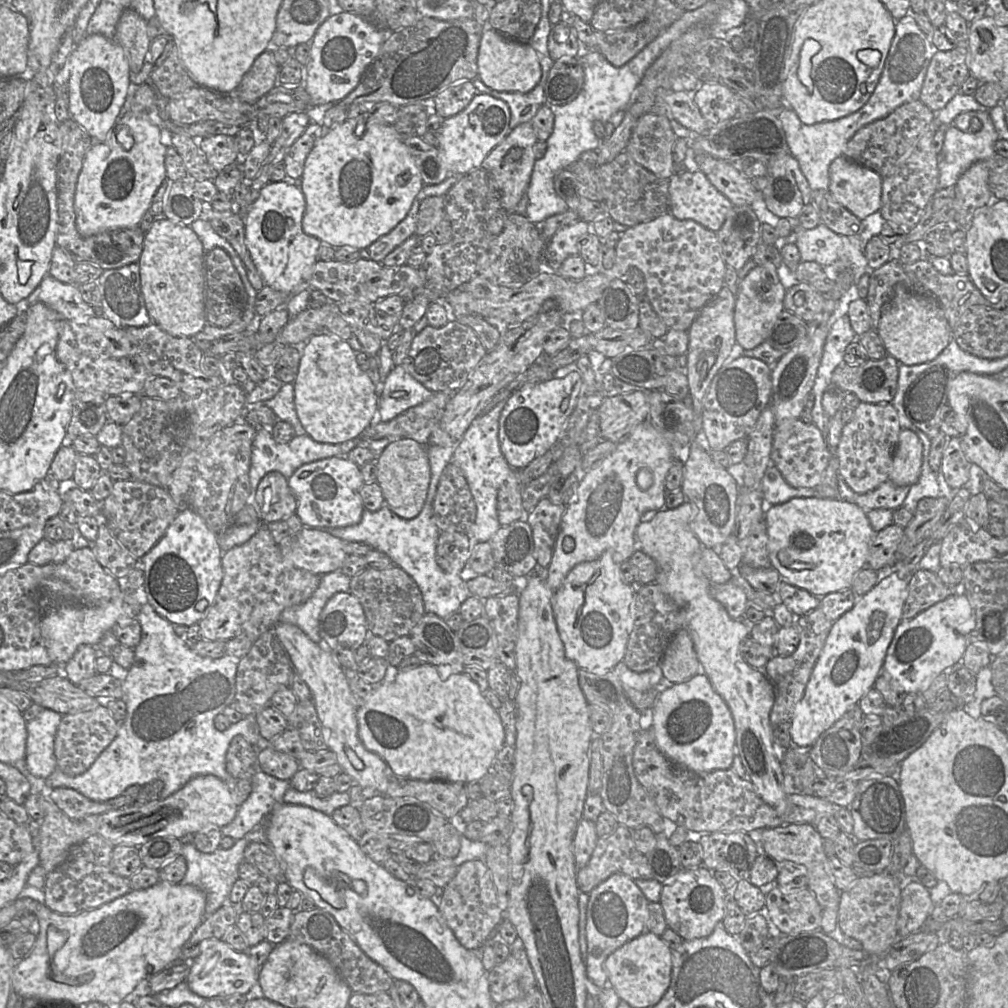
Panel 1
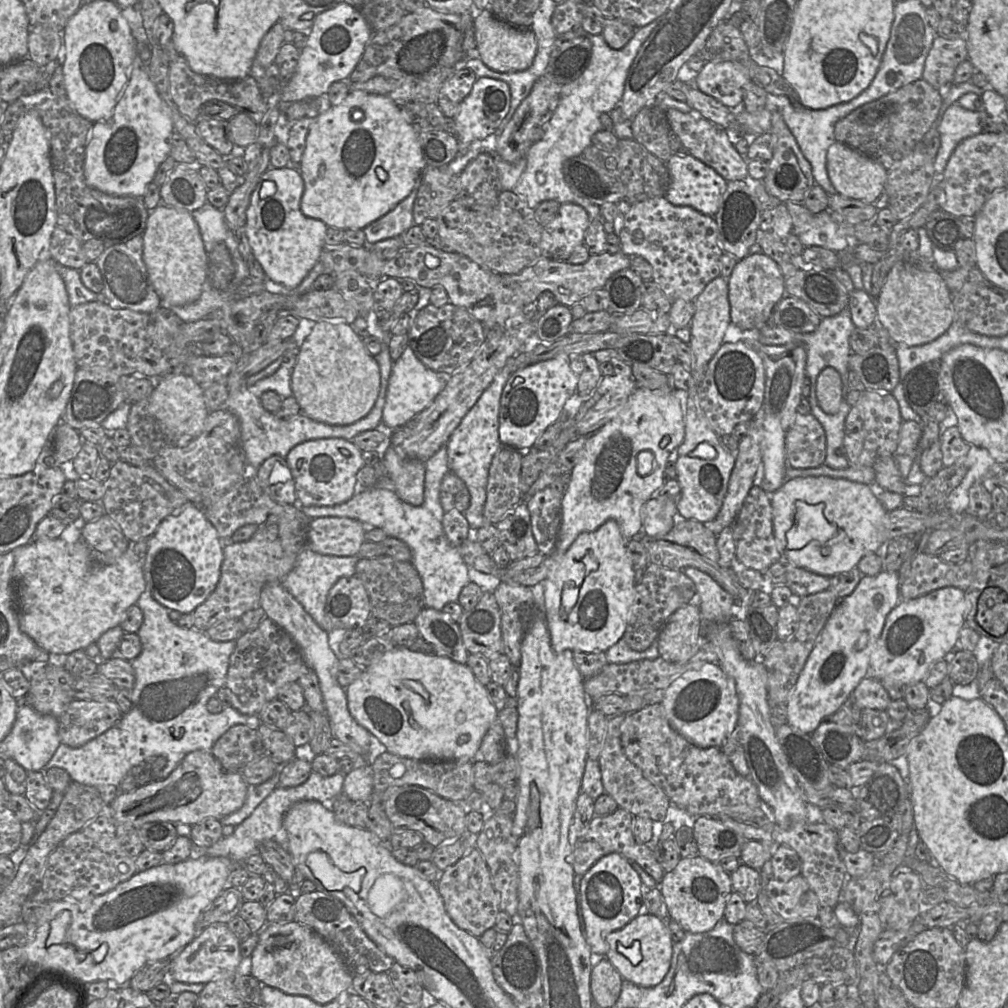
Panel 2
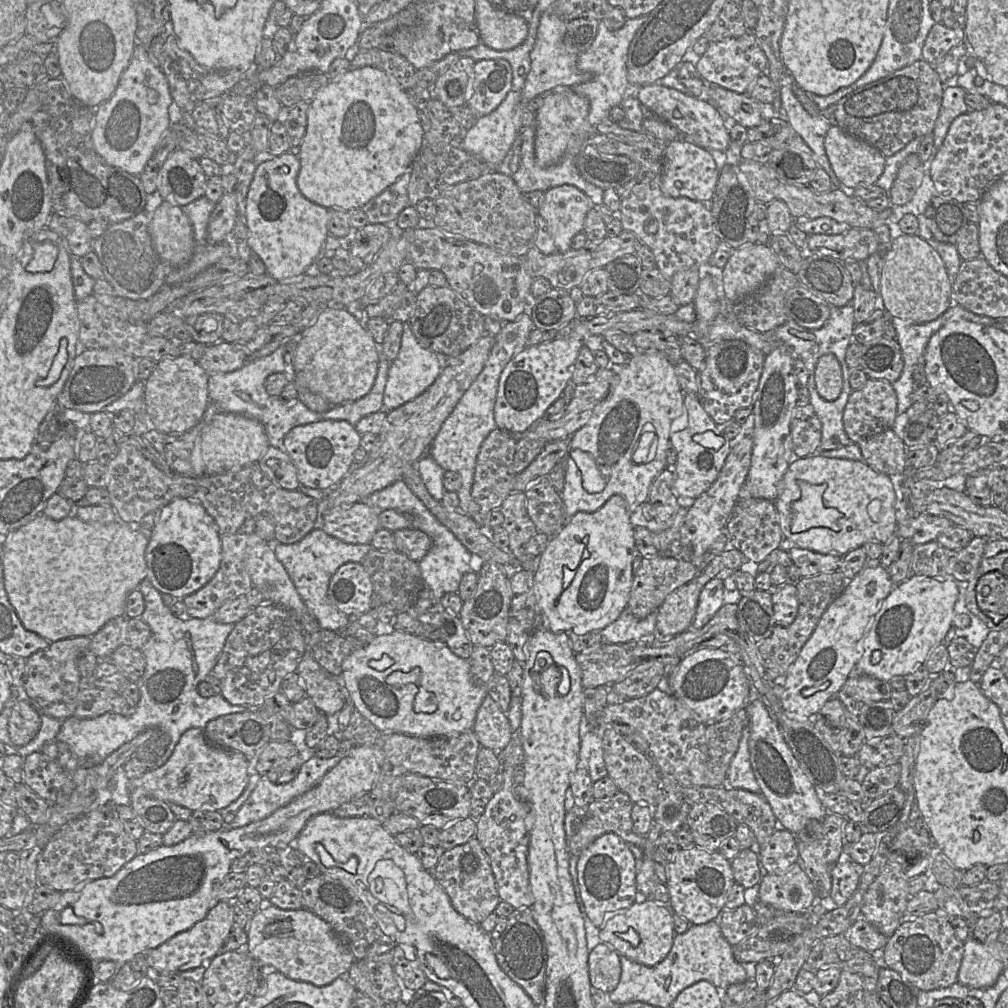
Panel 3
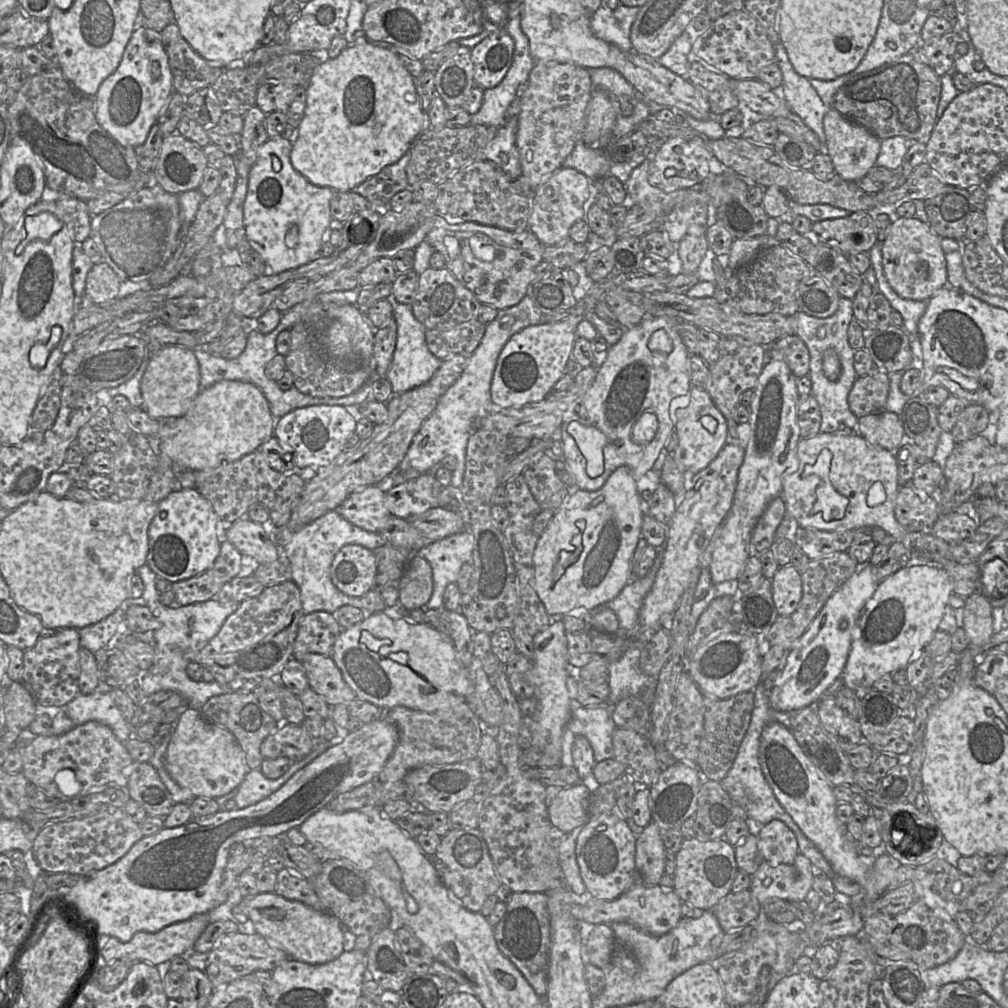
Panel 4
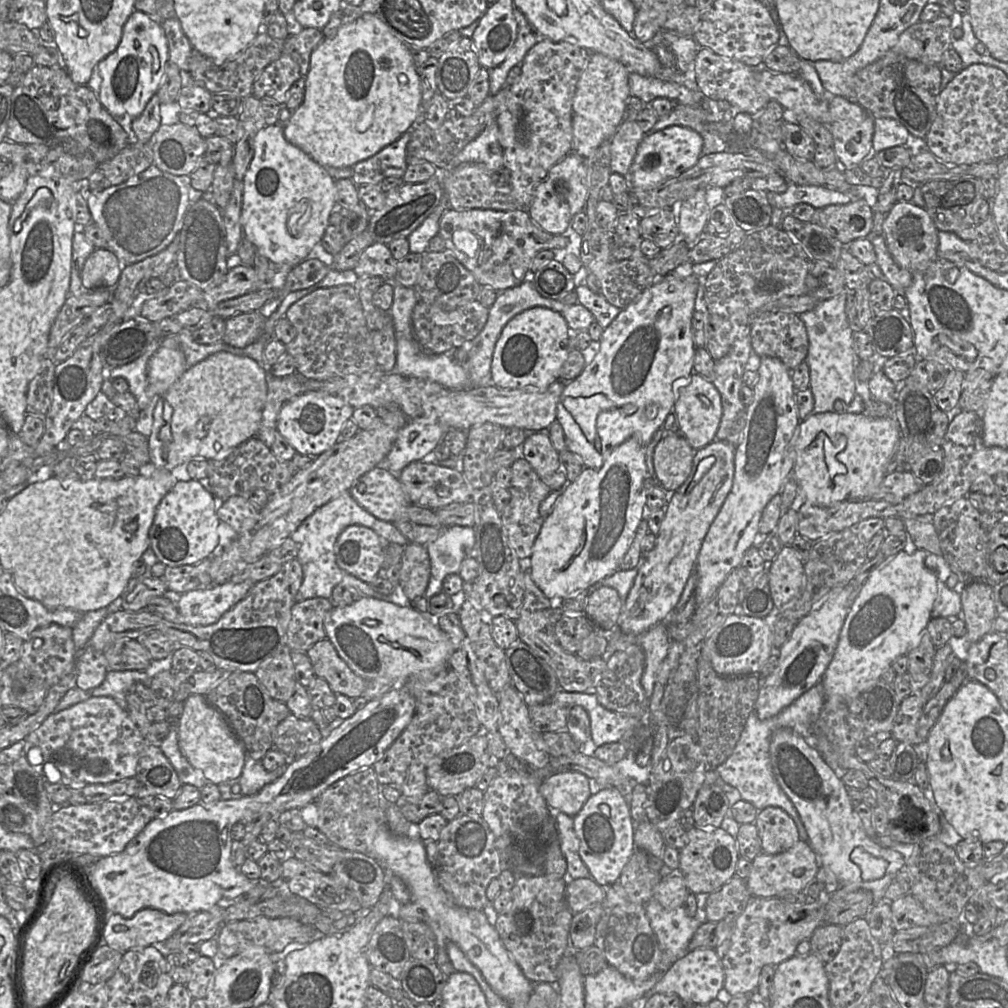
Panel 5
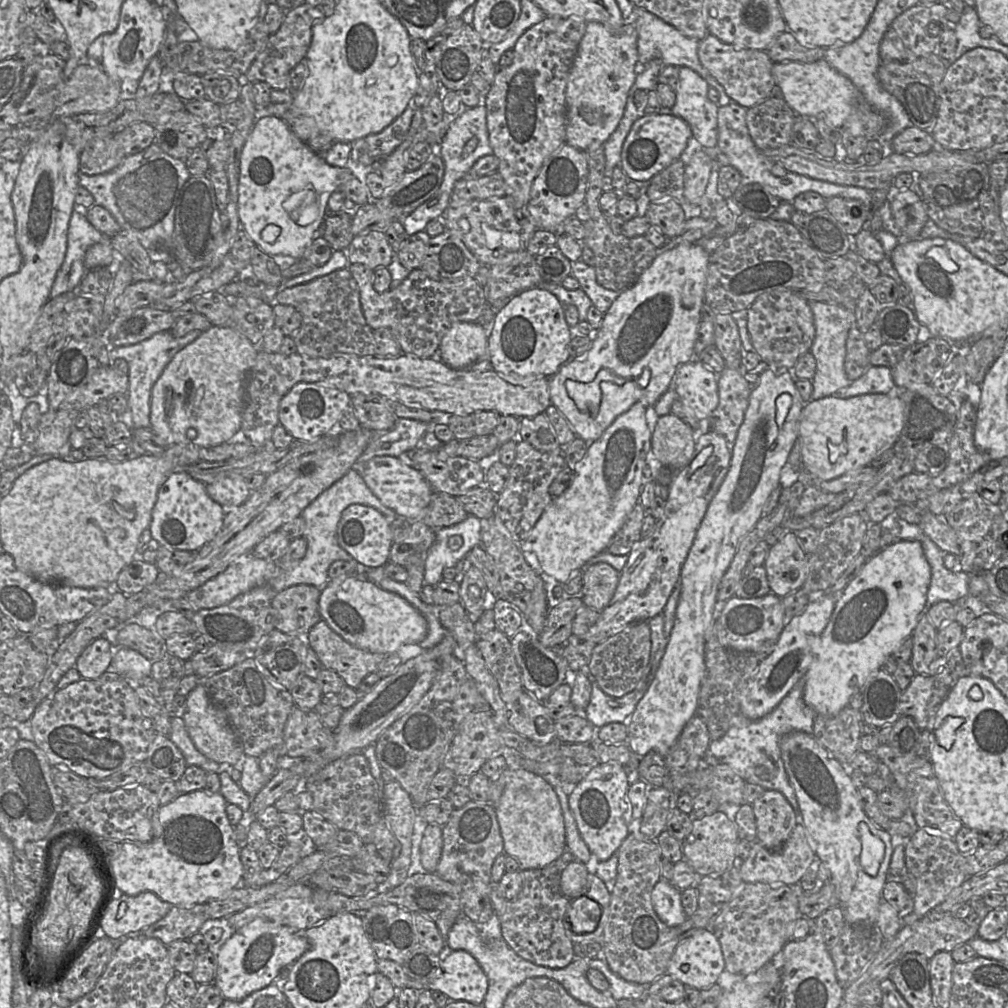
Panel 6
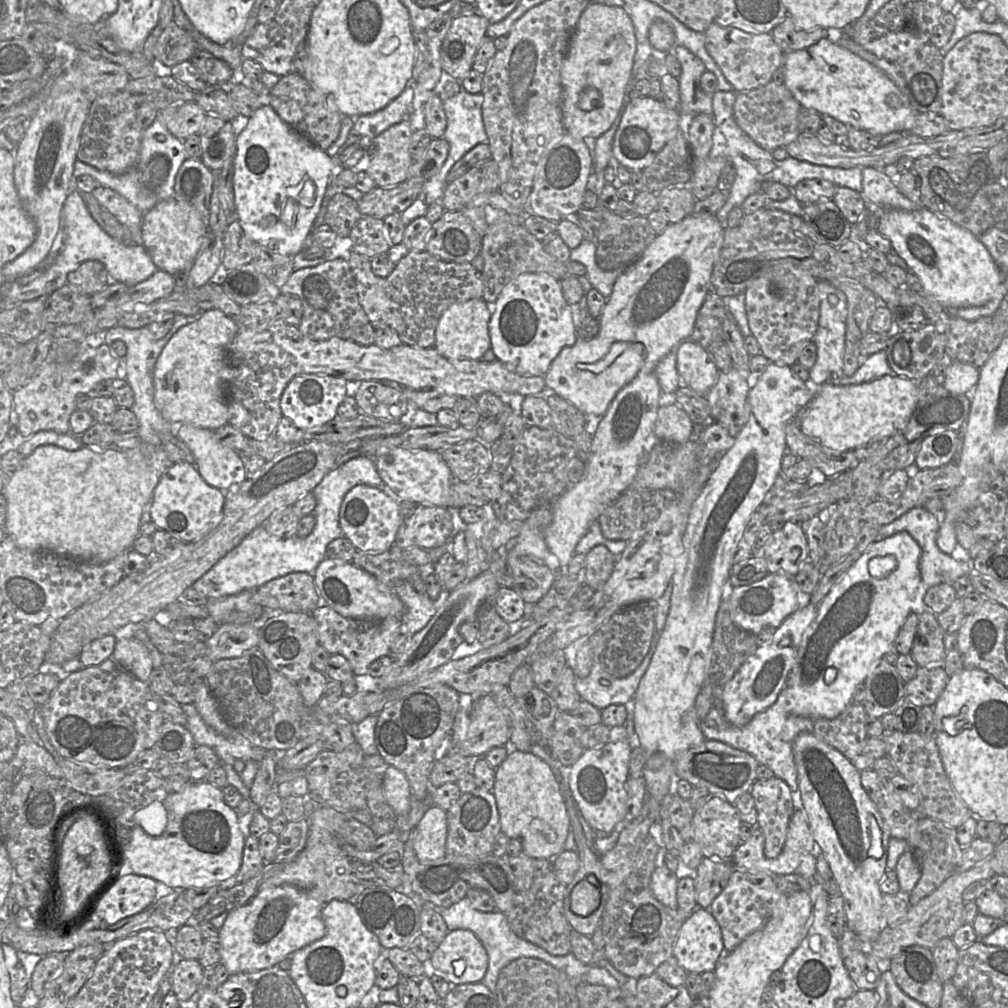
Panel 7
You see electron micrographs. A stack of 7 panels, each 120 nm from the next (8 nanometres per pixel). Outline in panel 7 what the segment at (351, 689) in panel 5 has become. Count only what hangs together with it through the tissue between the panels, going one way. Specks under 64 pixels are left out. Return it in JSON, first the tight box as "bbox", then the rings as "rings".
{"bbox":[312,605,401,677],"rings":[[[319,605],[312,613],[317,625],[318,643],[330,655],[344,656],[355,677],[365,677],[369,665],[383,656],[390,656],[391,644],[400,634],[401,617],[388,616],[381,620],[346,618],[326,605]]]}

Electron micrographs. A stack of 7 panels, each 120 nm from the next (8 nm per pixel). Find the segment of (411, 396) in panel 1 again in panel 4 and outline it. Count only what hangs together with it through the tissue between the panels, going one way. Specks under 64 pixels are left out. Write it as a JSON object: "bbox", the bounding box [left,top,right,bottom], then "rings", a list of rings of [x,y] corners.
{"bbox":[387,293,442,394],"rings":[[[392,293],[388,300],[394,308],[393,318],[397,323],[397,344],[387,378],[396,394],[402,394],[424,385],[434,376],[442,365],[442,361],[429,350],[425,340],[425,328],[415,318],[410,304],[398,303]]]}

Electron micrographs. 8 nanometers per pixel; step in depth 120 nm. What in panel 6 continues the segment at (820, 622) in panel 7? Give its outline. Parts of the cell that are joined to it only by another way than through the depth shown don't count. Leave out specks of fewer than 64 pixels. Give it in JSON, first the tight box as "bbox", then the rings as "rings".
{"bbox":[803,539,931,716],"rings":[[[900,539],[891,543],[884,549],[879,550],[872,557],[870,557],[862,567],[859,574],[849,583],[849,585],[845,588],[842,596],[836,601],[835,608],[826,628],[824,629],[818,640],[814,643],[812,661],[803,678],[805,683],[803,699],[806,705],[813,709],[816,714],[824,716],[835,716],[844,708],[849,706],[851,698],[856,693],[858,693],[861,688],[864,688],[866,686],[868,680],[878,670],[880,670],[886,659],[893,655],[893,653],[899,648],[901,643],[906,638],[913,635],[913,632],[926,605],[930,581],[931,568],[923,553],[922,546],[918,541]]]}

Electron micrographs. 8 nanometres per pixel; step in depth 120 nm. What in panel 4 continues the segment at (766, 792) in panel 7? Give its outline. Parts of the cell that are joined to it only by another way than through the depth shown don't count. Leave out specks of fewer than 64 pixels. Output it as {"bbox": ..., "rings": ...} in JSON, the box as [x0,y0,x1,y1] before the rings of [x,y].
{"bbox":[757,819,799,865],"rings":[[[774,819],[759,826],[757,839],[763,860],[771,865],[791,864],[799,853],[795,834],[781,820]]]}

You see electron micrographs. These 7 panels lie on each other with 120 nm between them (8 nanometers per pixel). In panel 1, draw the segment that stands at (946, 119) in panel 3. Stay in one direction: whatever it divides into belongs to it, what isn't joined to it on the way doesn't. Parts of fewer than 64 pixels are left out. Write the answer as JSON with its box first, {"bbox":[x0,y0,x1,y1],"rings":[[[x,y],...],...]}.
{"bbox":[938,124,999,188],"rings":[[[952,124],[946,131],[941,153],[938,155],[938,188],[954,187],[959,177],[974,163],[988,160],[996,155],[995,144],[999,139],[998,133],[993,134],[994,142],[986,137],[983,125],[976,132],[961,131]]]}

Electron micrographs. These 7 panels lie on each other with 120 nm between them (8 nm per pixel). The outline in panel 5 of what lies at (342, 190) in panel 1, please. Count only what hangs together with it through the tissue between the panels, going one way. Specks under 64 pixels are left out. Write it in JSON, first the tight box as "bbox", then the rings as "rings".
{"bbox":[283,13,421,167],"rings":[[[366,13],[361,17],[343,22],[333,38],[325,38],[312,52],[309,71],[306,75],[305,96],[303,103],[290,117],[288,123],[283,127],[286,139],[293,145],[300,148],[314,161],[323,167],[350,167],[360,161],[366,160],[384,147],[396,141],[405,133],[415,121],[421,102],[420,77],[415,70],[411,49],[397,37],[395,37],[376,16]]]}

